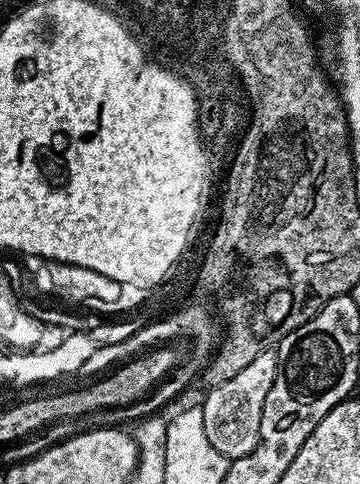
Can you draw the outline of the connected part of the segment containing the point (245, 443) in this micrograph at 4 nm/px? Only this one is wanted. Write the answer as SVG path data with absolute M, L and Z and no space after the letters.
M270 350L259 354L255 362L249 363L231 382L223 382L223 386L206 391L205 403L201 405L203 410L203 430L219 450L219 454L228 456L230 461L243 458L255 450L259 439L259 422L263 414L263 402L271 390L271 386L277 377L277 354Z

